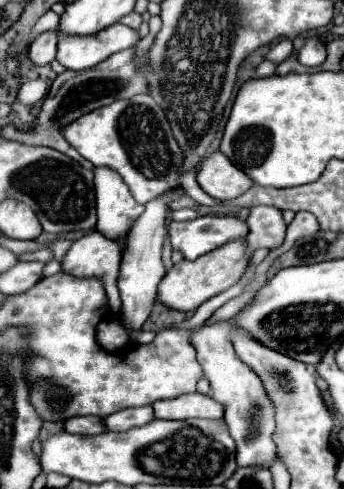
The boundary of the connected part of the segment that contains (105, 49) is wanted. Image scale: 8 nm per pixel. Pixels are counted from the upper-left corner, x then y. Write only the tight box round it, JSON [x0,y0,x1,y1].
[58,23,140,71]

